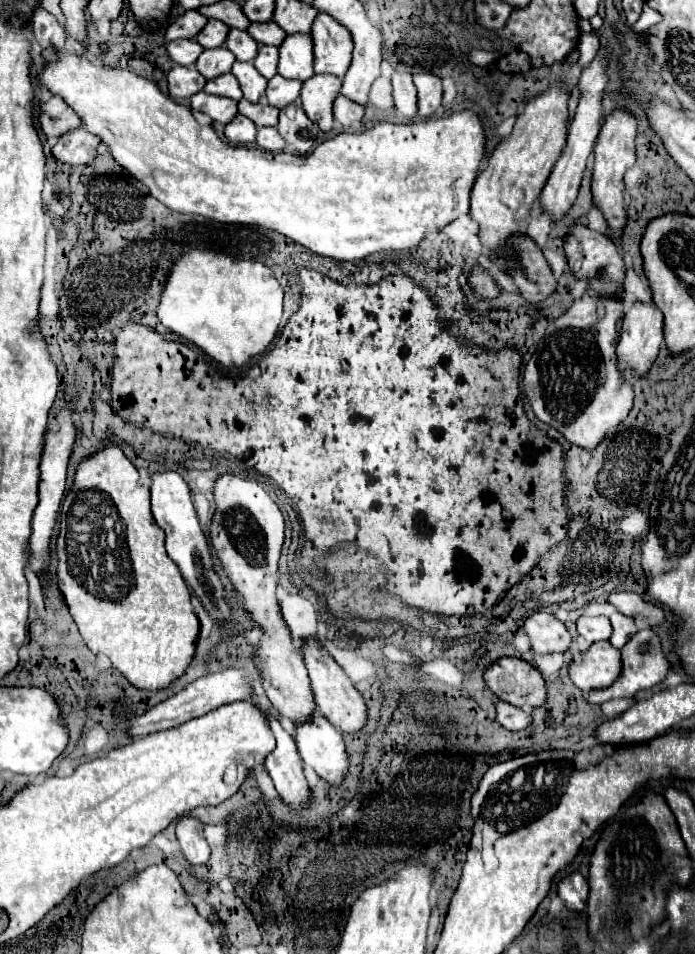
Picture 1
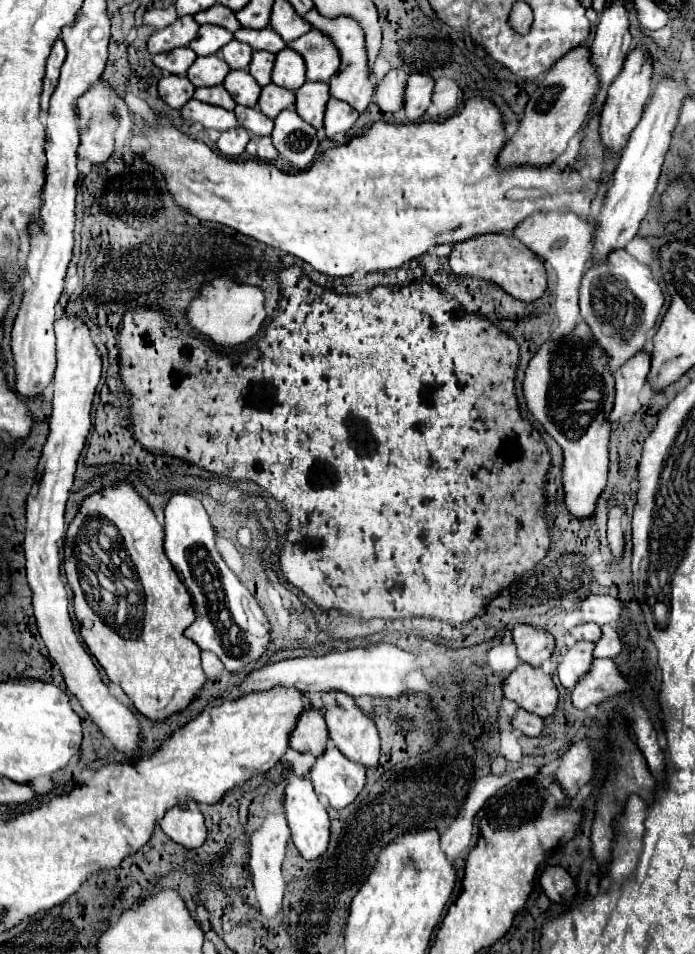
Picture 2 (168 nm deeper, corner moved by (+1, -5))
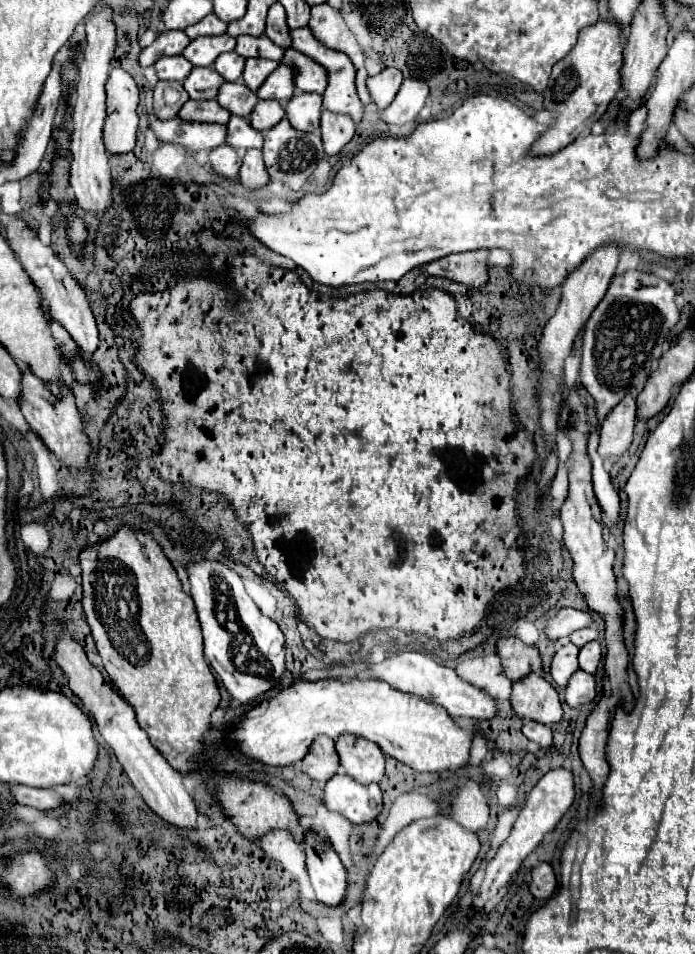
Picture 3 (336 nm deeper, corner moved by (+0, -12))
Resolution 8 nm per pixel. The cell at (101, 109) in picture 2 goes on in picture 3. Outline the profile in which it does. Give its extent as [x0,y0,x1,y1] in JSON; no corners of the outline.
[103,67,139,153]

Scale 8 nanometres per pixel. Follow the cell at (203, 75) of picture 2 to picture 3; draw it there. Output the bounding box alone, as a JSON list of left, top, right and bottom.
[183,67,223,99]

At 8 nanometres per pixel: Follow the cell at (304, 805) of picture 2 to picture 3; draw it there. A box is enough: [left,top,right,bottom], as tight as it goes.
[305,831,347,907]

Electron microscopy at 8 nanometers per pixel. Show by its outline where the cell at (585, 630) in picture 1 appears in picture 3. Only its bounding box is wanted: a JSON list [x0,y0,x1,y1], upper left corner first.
[569,627,597,647]

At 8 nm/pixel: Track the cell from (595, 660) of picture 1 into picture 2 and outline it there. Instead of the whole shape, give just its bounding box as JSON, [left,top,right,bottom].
[558,642,594,690]

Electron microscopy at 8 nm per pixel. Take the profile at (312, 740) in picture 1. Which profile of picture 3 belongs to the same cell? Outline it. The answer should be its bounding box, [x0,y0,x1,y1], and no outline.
[325,773,383,823]

